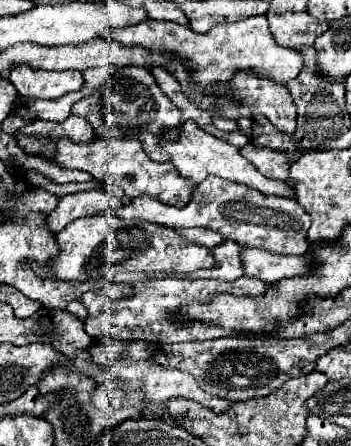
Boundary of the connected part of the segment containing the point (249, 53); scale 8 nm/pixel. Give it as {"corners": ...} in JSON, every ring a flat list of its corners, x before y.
{"corners":[[251,16,241,22,233,22,233,24,217,24,205,34,197,34,189,26,181,26,181,24,173,24,173,22,145,20,143,24,105,32,103,36,107,40,115,40,125,46,139,44,149,50,185,56,185,60,189,62,189,68,193,72,193,80,199,82,201,86,207,86,217,80,227,82,237,70,247,70,247,68,253,68,255,74,259,74,259,76,269,76,273,80,289,82,303,68,303,56,300,52,283,48,273,40,265,16]]}

